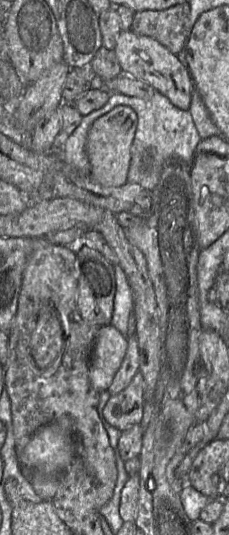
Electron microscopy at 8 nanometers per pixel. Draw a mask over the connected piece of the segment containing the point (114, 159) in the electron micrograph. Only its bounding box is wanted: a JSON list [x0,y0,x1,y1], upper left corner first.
[86,105,138,187]

